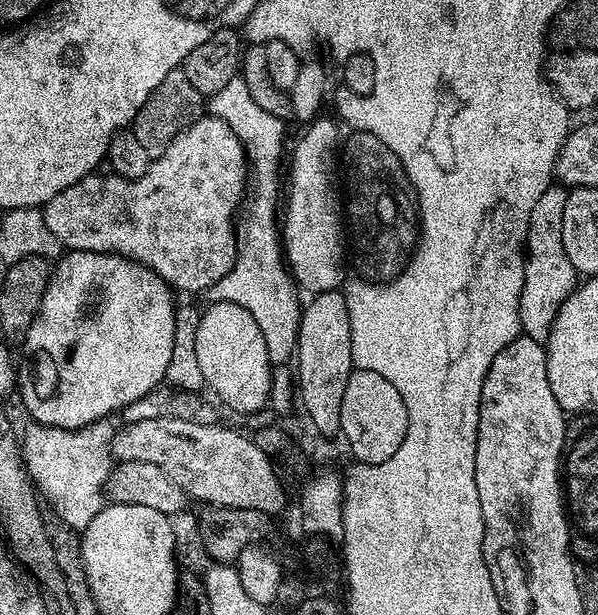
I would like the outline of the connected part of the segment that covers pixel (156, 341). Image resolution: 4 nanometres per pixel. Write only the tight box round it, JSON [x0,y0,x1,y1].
[21,250,177,430]

